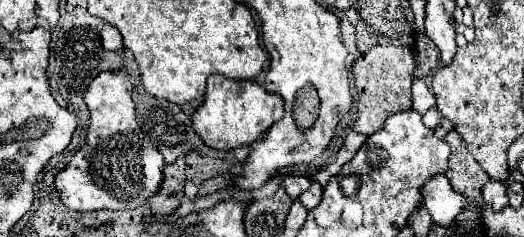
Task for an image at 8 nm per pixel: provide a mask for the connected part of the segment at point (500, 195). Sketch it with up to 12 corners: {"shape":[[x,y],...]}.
{"shape":[[488,181],[482,197],[494,211],[508,205],[506,183]]}

